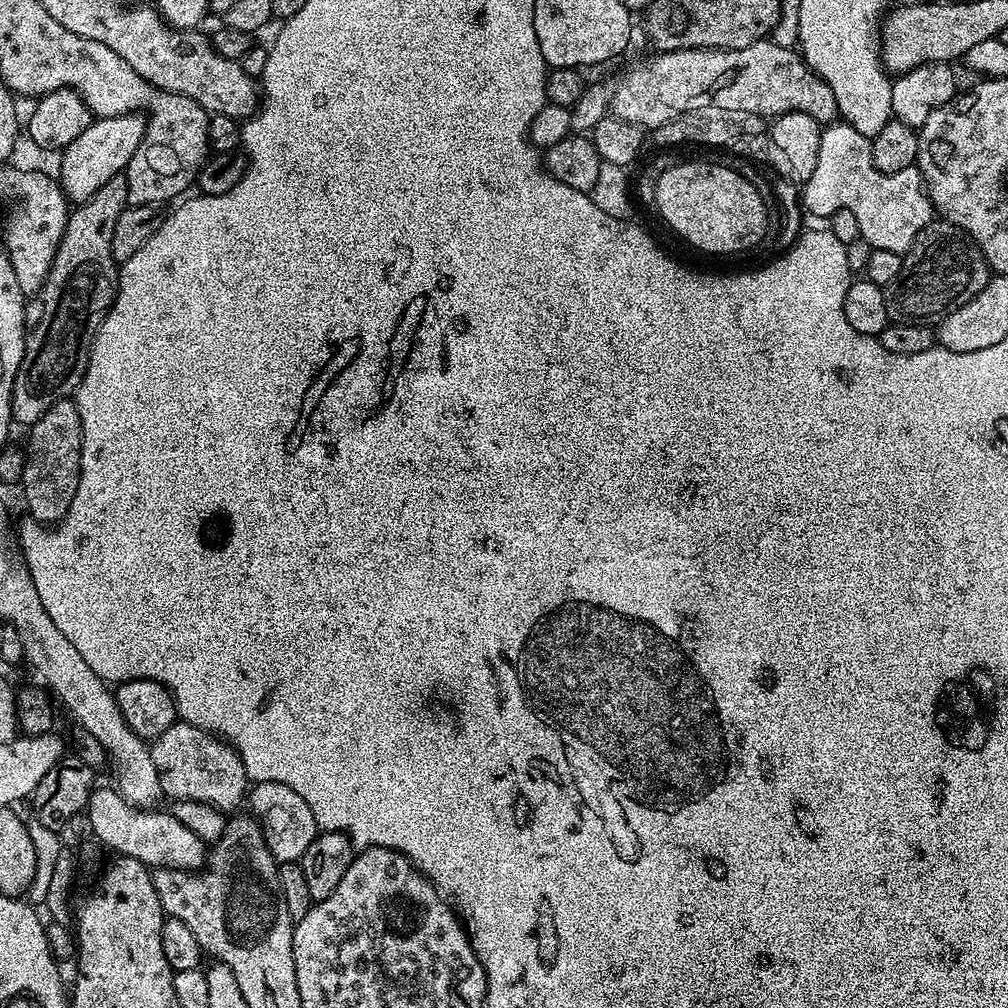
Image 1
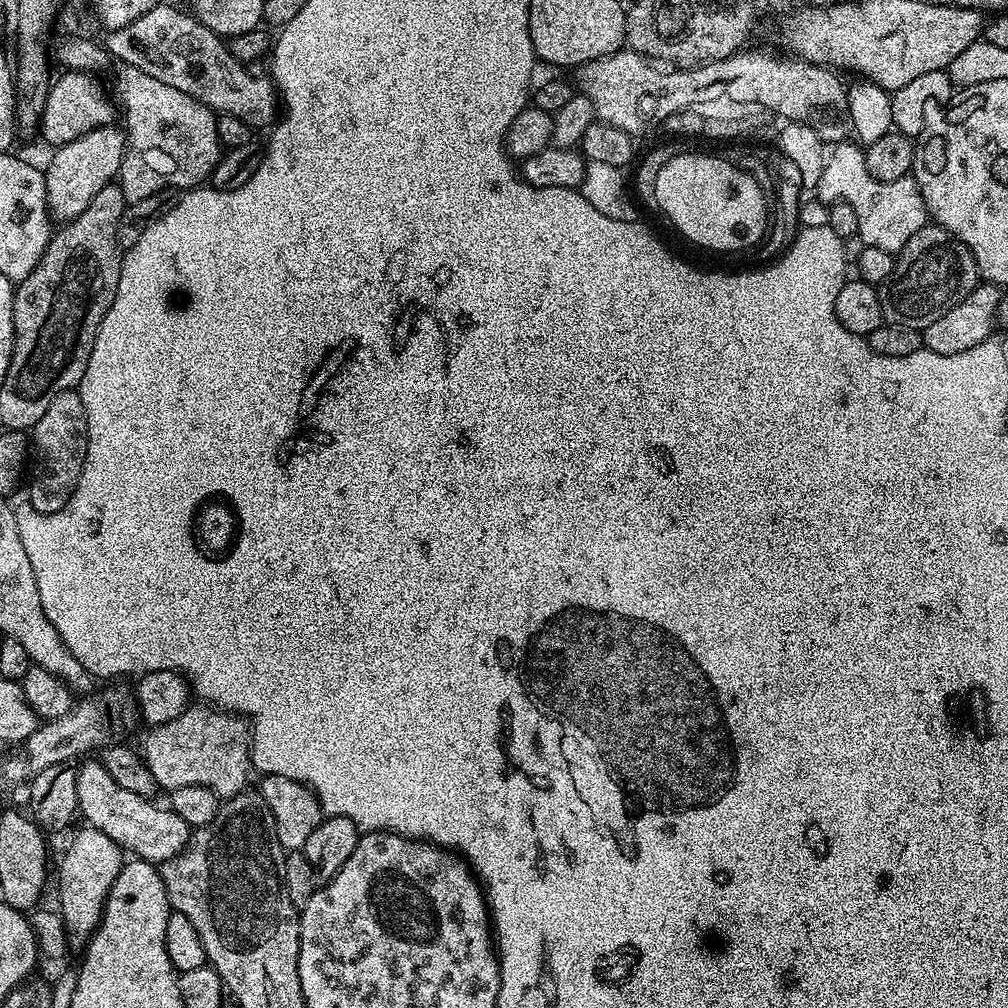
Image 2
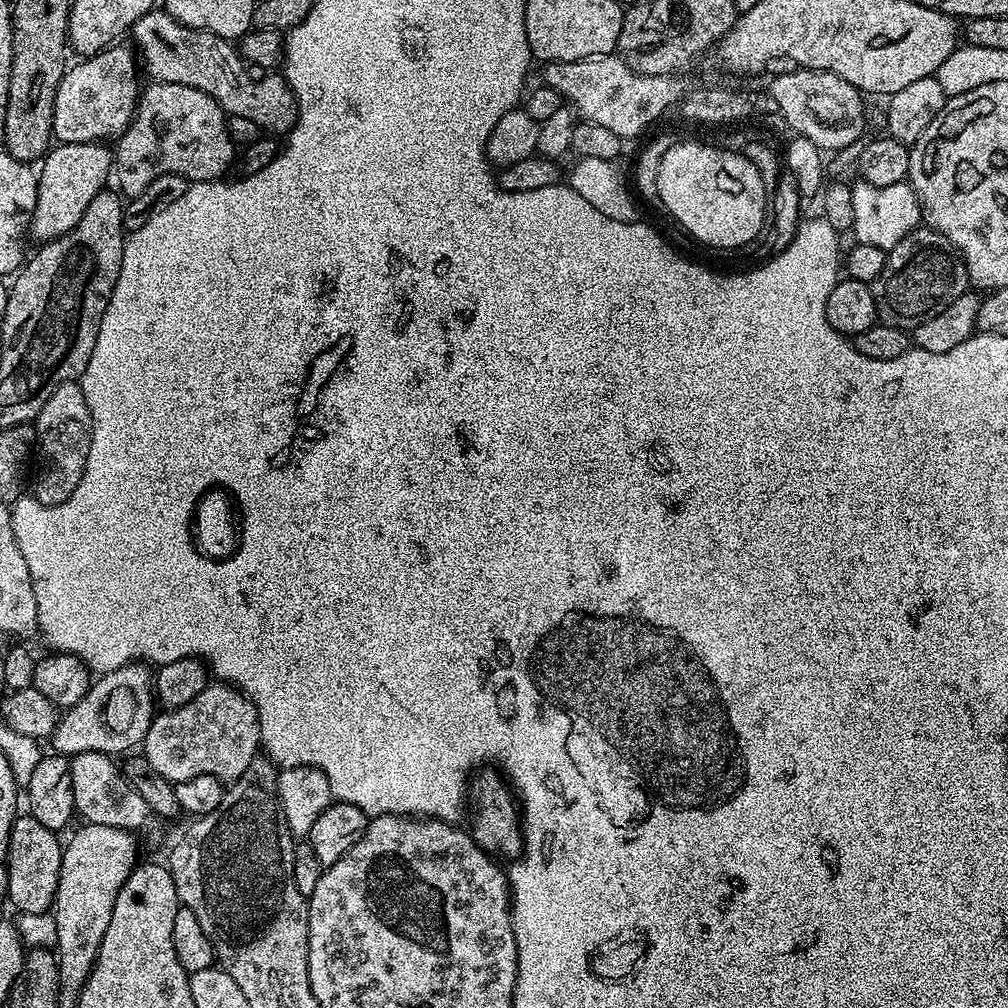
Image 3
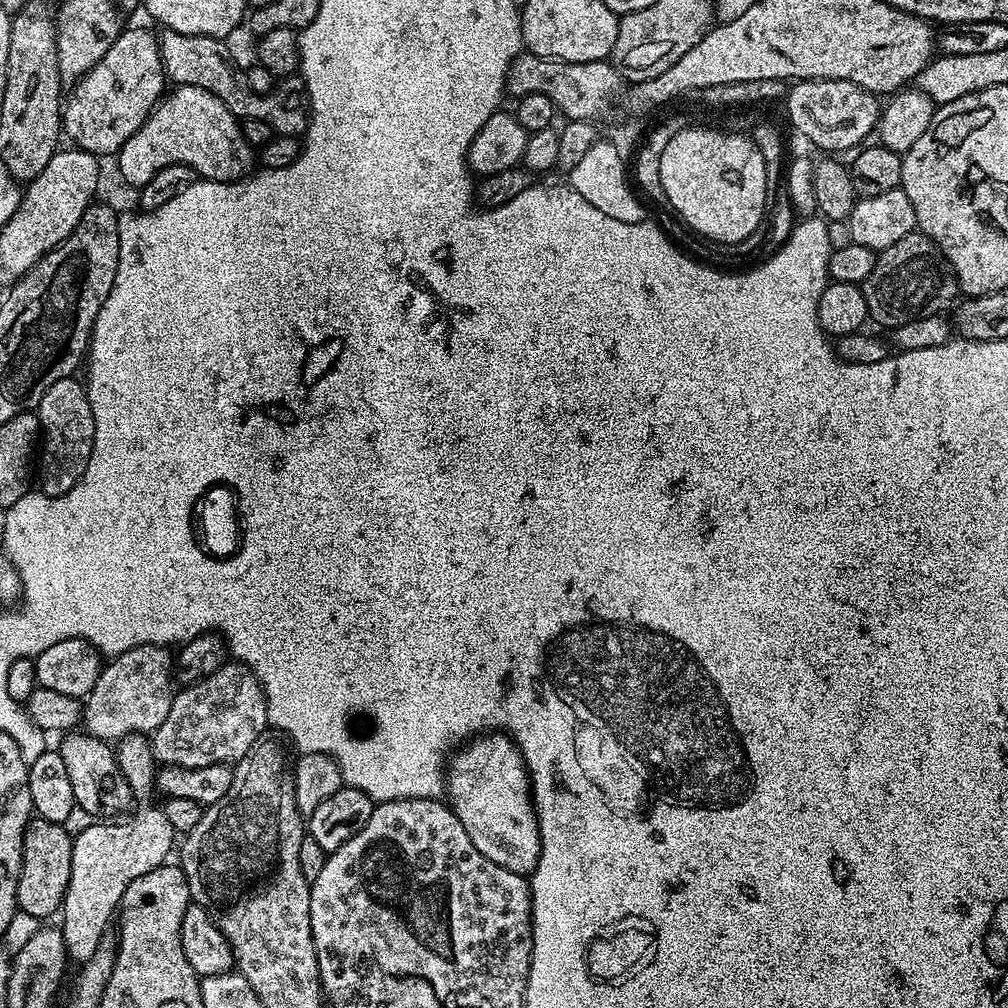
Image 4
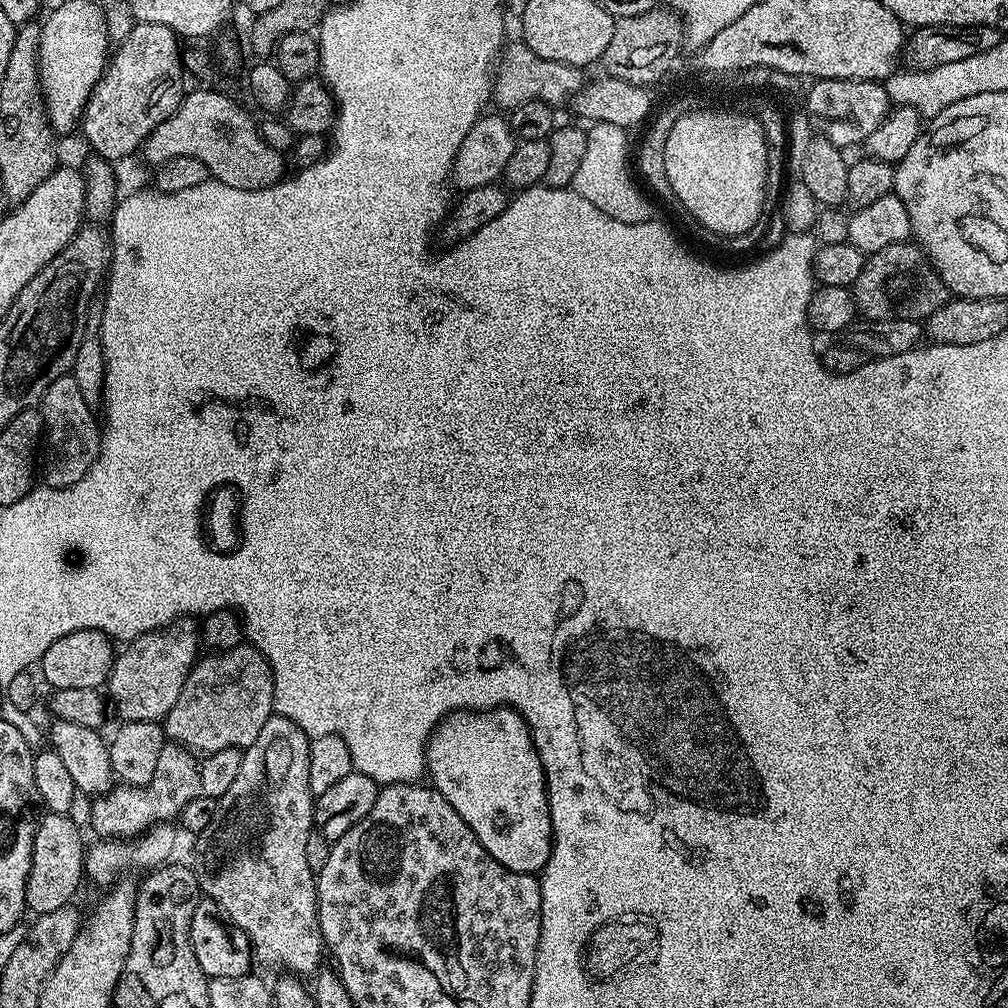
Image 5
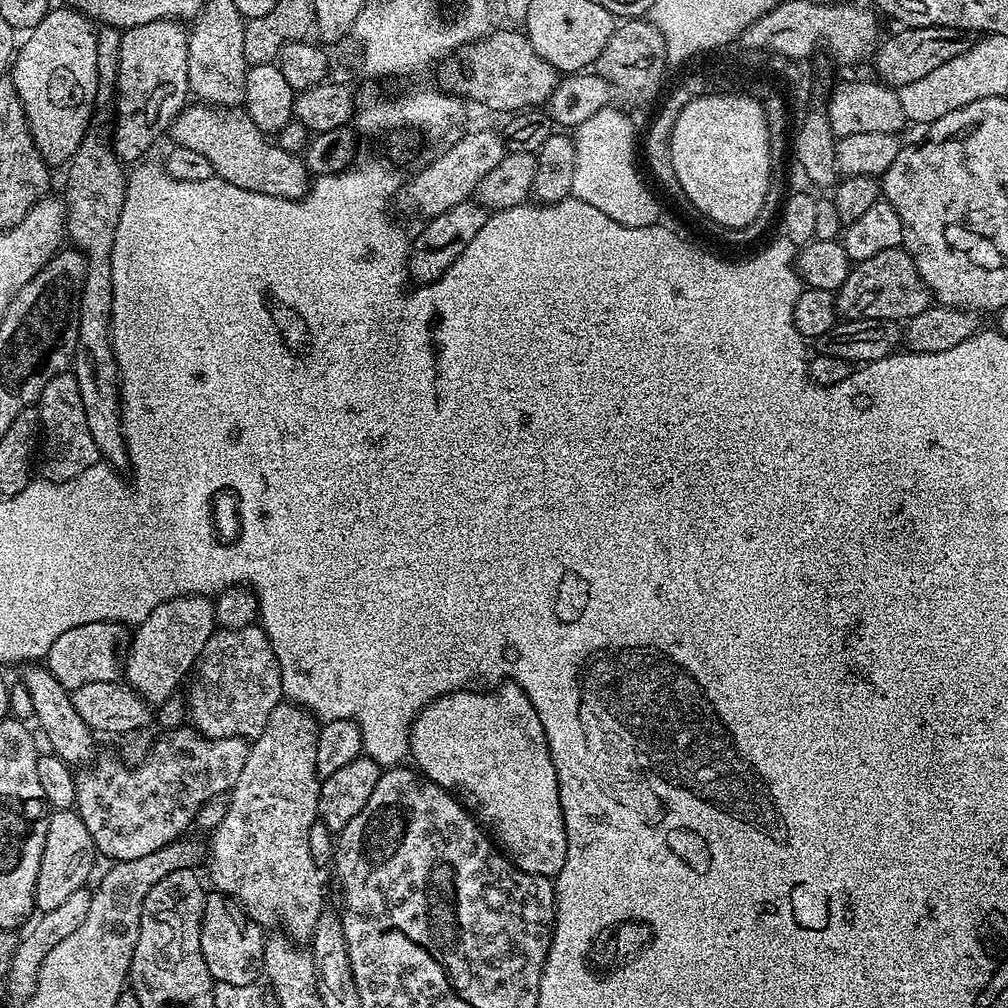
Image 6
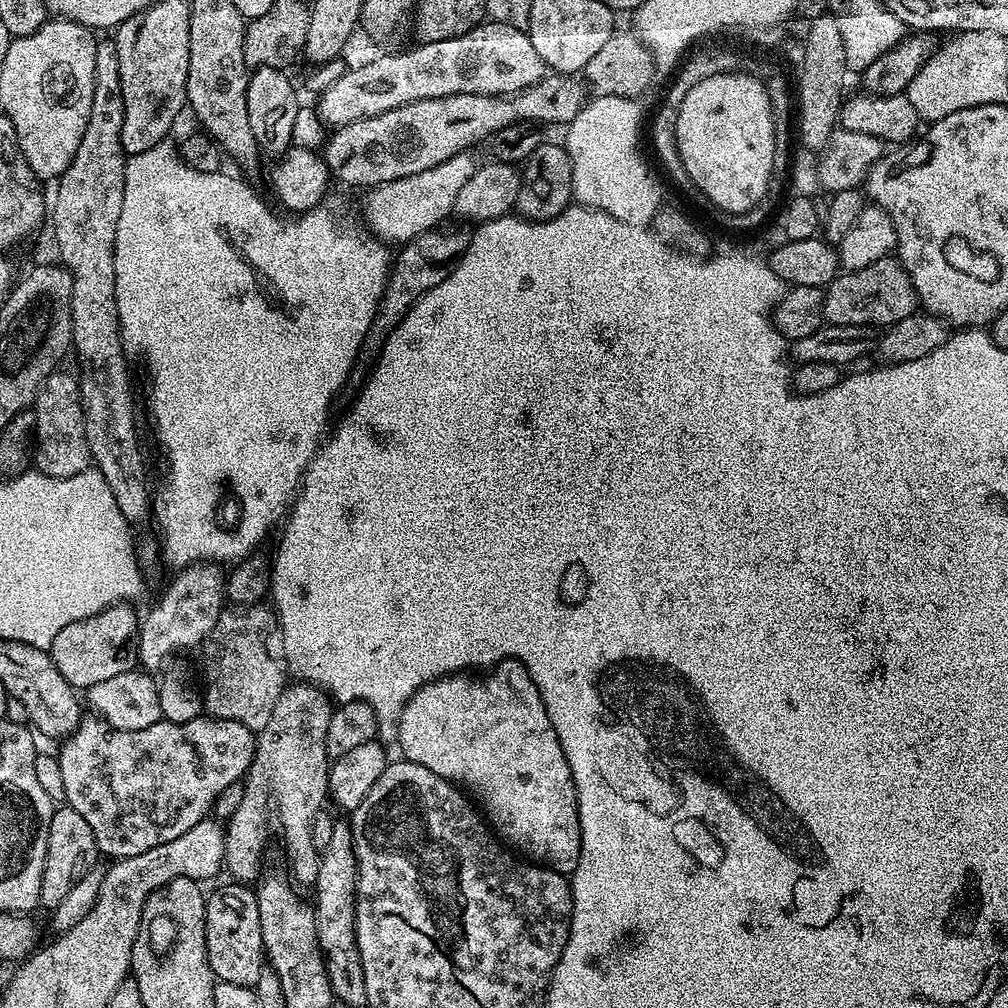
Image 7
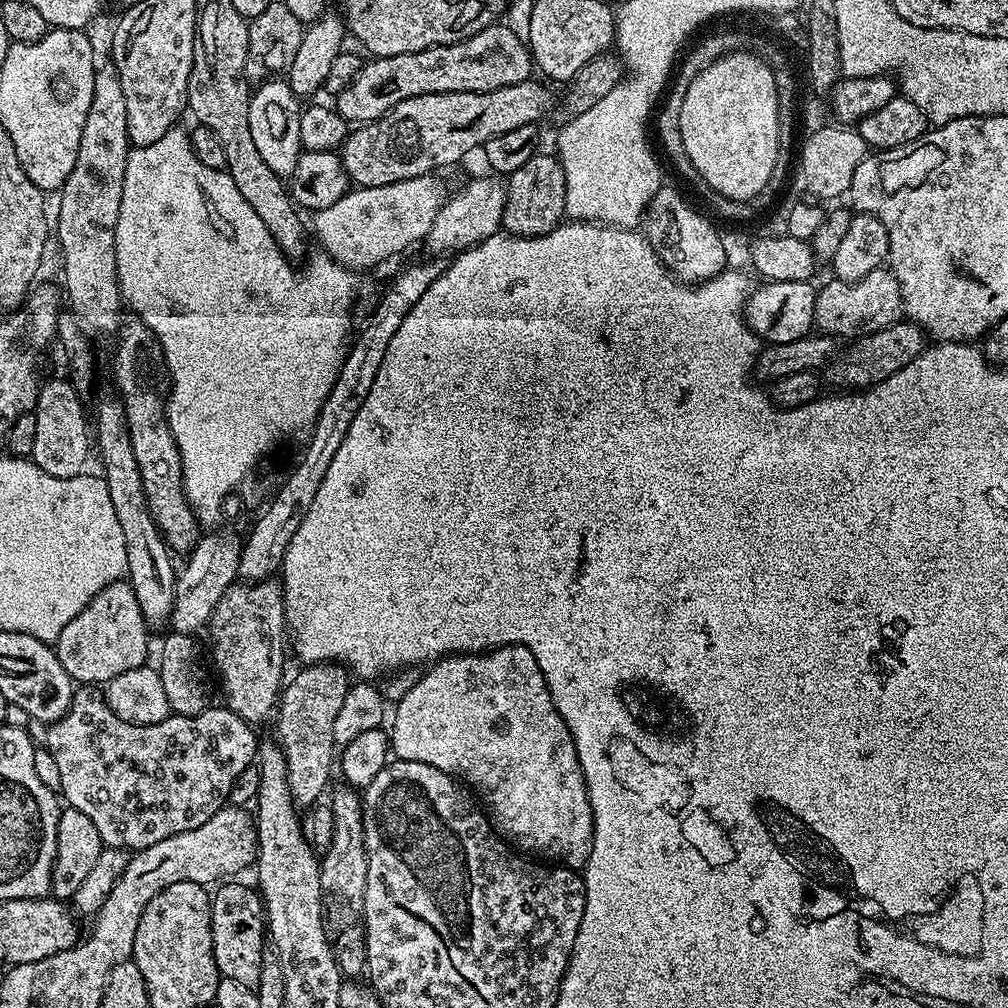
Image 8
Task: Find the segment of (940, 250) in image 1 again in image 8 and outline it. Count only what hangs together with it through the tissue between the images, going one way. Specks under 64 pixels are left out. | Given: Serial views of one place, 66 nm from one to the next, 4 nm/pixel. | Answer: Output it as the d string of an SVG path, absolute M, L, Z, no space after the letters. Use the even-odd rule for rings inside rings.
M887 267L870 270L870 274L866 274L866 278L858 278L858 282L842 282L835 278L829 281L829 284L819 285L814 306L815 327L825 336L867 336L869 332L877 332L895 324L904 316L902 290L898 286L898 278L894 278L894 274Z

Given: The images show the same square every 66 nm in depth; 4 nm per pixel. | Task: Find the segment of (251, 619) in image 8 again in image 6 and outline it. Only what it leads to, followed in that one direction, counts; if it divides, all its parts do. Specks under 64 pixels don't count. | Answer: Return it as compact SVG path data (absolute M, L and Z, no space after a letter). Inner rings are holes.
M256 624L245 628L220 628L213 632L206 646L202 646L202 654L196 659L191 680L192 689L189 690L188 696L186 695L187 719L191 727L212 740L235 736L255 738L258 734L262 734L270 718L270 710L274 710L274 706L281 704L284 696L278 658L274 654L272 643L268 641L268 635Z

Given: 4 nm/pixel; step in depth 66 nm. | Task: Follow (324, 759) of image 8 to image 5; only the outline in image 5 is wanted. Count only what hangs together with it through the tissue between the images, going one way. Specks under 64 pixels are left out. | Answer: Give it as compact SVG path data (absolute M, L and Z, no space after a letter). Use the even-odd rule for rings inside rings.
M274 714L262 726L262 734L254 738L254 742L246 749L243 749L238 766L238 778L230 782L230 790L226 790L216 800L216 812L213 820L199 835L195 837L196 842L196 864L194 871L198 877L198 886L201 893L207 899L212 900L220 913L233 928L240 928L248 936L252 943L252 955L255 963L264 968L284 968L285 973L295 974L300 978L308 978L321 967L320 952L324 948L324 940L320 936L320 923L318 922L318 902L316 901L316 878L317 873L310 870L306 863L306 838L314 830L314 797L310 790L310 750L312 745L310 737L296 725L290 722L290 718Z

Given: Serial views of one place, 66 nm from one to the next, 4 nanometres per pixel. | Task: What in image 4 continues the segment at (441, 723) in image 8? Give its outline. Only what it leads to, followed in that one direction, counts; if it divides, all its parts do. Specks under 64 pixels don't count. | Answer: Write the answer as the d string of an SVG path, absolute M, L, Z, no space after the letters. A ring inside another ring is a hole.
M481 734L467 741L447 761L446 800L458 822L462 822L466 834L470 834L470 842L478 846L478 854L486 854L490 862L517 872L519 876L527 877L535 870L540 857L540 831L536 805L532 798L532 779L528 776L528 766L522 758L520 748L512 741L511 736Z

